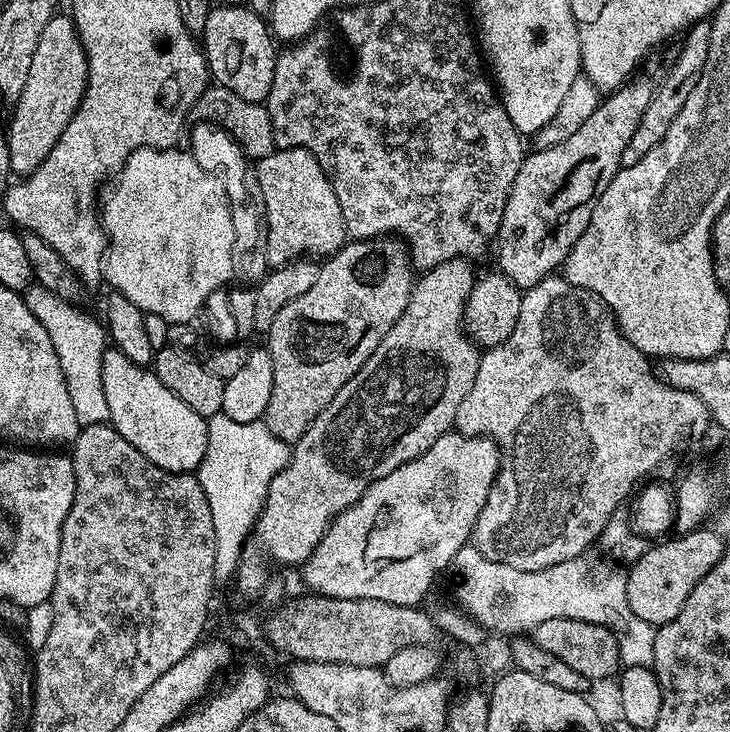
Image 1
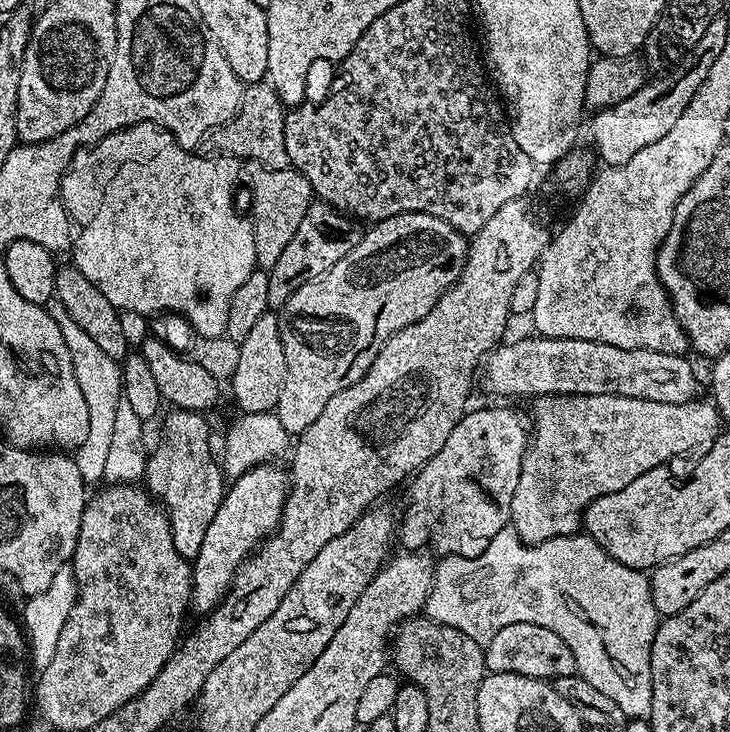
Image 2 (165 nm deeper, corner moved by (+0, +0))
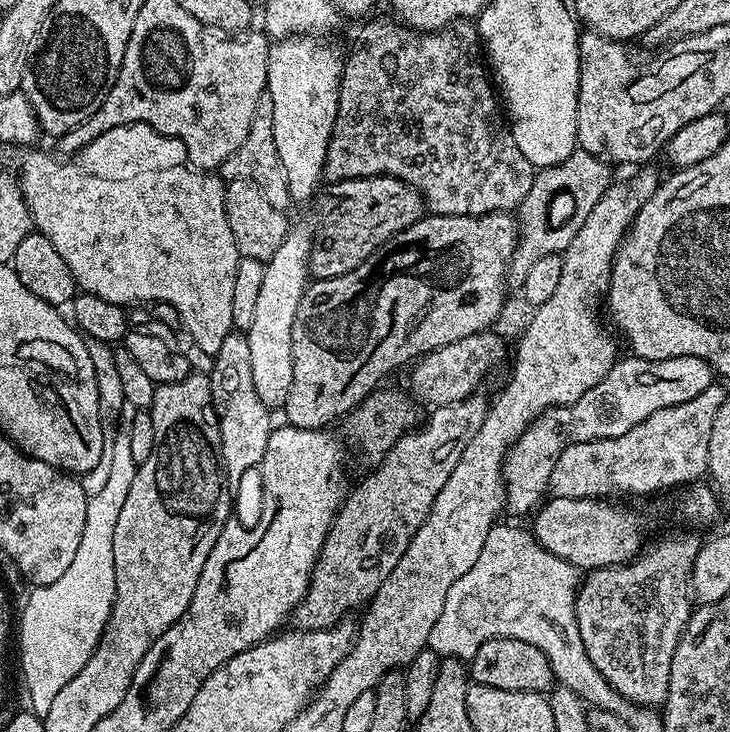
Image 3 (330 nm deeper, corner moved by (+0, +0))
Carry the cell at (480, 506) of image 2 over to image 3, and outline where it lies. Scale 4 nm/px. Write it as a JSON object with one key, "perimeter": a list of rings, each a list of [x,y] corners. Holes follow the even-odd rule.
{"perimeter":[[[683,356],[665,360],[627,359],[617,359],[616,365],[608,371],[606,378],[602,378],[598,386],[590,386],[590,390],[586,390],[586,394],[582,394],[578,402],[549,408],[548,411],[543,412],[512,443],[512,449],[508,451],[508,457],[504,459],[504,503],[509,513],[512,511],[516,516],[526,515],[527,517],[545,499],[550,474],[554,471],[558,458],[562,458],[562,450],[591,440],[618,438],[618,434],[626,434],[626,430],[634,430],[638,422],[646,422],[650,414],[658,414],[658,410],[666,406],[678,406],[682,402],[690,402],[690,398],[698,398],[698,394],[702,394],[702,390],[706,390],[714,382],[712,367],[702,358]]]}

